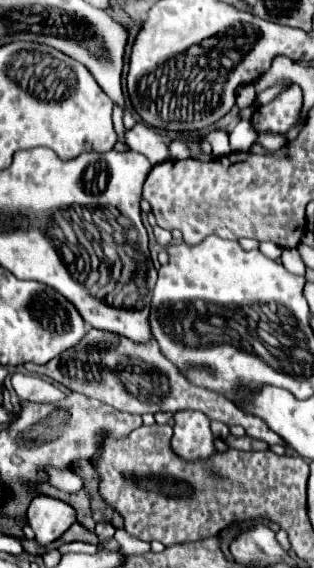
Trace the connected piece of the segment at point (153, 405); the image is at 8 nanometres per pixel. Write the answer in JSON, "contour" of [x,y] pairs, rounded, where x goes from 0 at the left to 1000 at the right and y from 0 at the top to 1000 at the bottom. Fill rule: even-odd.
{"contour":[[[290,577],[264,599],[150,637],[143,644],[80,641],[80,651],[99,658],[143,658],[175,673],[201,676],[226,690],[271,694],[328,711],[360,715],[366,722],[411,729],[500,729],[500,725],[570,725],[570,722],[640,722],[666,739],[697,739],[723,750],[774,750],[793,771],[831,775],[857,785],[895,782],[914,789],[908,775],[857,757],[857,750],[774,722],[761,722],[742,708],[717,708],[717,701],[691,701],[691,694],[666,694],[666,687],[627,687],[627,680],[602,680],[589,662],[525,630],[494,599],[443,606],[417,602],[385,588],[360,588],[341,581]]]}

